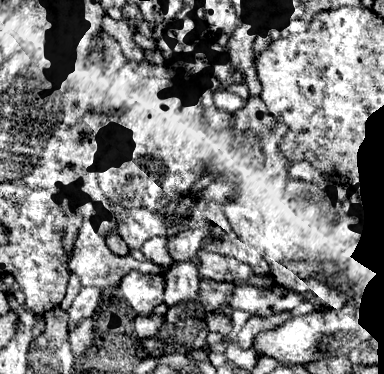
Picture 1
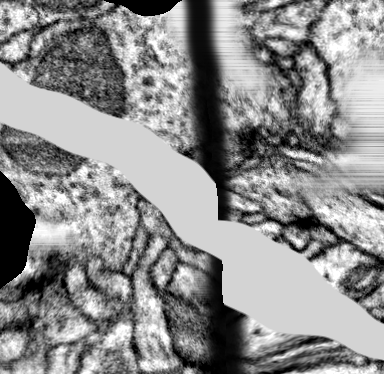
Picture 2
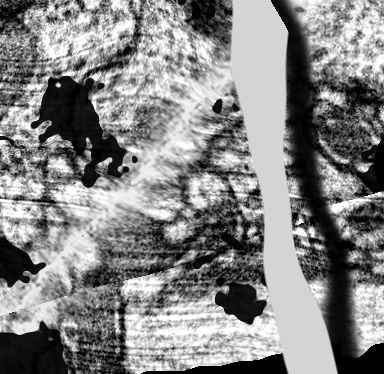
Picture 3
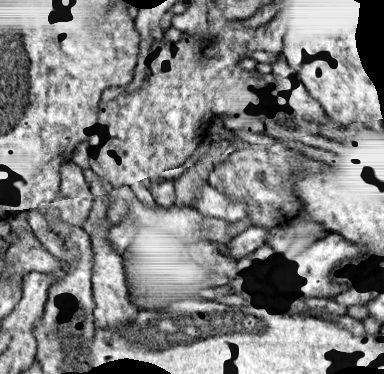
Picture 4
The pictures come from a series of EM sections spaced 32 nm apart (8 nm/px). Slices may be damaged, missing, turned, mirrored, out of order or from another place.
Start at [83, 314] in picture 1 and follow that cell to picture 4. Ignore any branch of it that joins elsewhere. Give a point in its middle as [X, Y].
[122, 236]

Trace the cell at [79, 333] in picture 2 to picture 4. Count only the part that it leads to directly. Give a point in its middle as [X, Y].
[26, 254]

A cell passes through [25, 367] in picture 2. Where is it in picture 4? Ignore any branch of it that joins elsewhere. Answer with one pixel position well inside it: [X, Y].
[5, 295]

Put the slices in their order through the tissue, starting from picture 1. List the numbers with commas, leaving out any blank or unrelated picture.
1, 3, 4, 2

